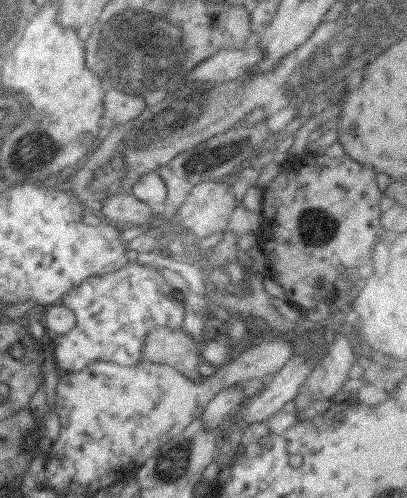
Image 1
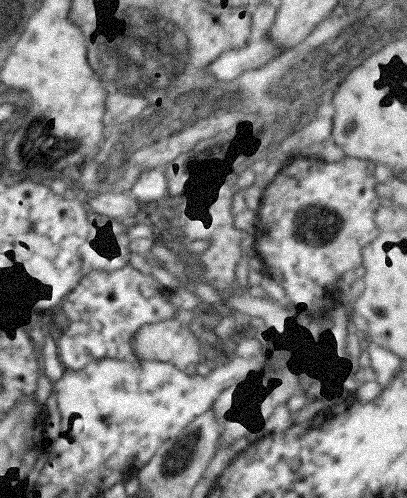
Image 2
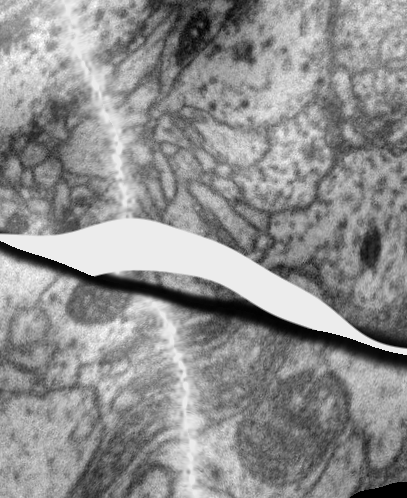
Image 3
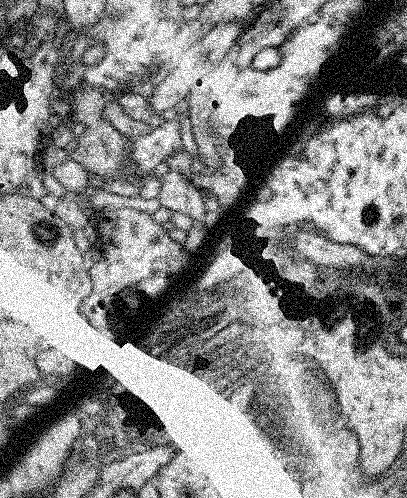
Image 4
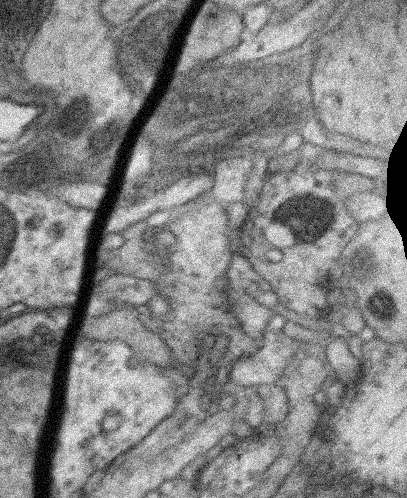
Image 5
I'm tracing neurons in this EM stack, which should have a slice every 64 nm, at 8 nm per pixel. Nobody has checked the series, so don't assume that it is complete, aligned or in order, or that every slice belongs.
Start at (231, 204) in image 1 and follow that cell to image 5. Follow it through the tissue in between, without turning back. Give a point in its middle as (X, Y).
(199, 260)

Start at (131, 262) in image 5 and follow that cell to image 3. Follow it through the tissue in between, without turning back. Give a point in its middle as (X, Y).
(219, 210)

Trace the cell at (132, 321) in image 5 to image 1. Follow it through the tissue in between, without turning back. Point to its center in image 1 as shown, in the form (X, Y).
(171, 346)

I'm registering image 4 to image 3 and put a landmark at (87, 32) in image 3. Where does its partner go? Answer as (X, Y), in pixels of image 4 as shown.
(104, 60)

